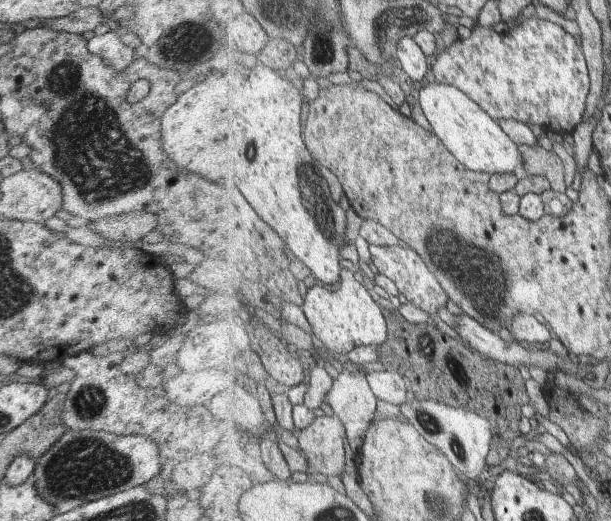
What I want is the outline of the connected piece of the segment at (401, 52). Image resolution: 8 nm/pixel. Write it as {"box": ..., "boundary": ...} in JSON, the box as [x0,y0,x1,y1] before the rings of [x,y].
{"box":[395,37,429,81],"boundary":[[[402,37],[399,40],[395,59],[399,69],[404,71],[413,81],[423,81],[429,72],[427,56],[412,37]]]}

